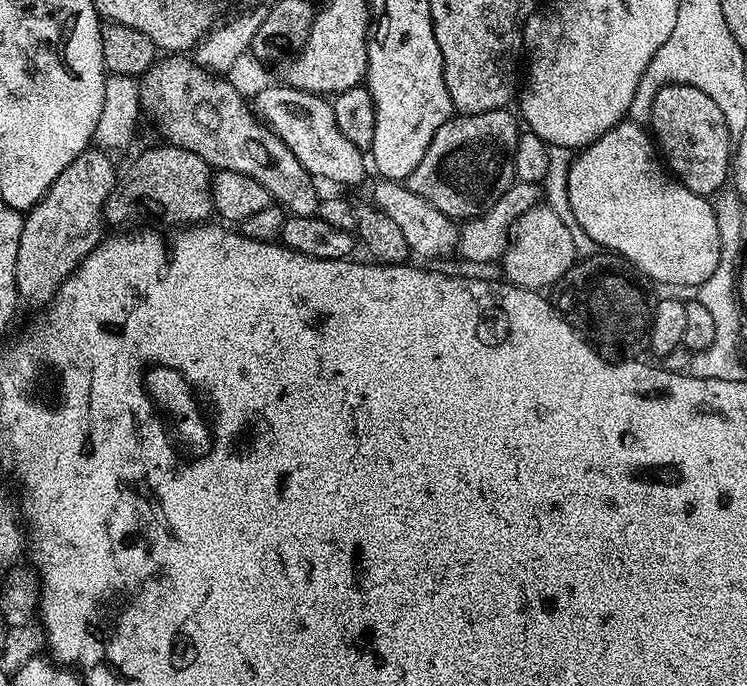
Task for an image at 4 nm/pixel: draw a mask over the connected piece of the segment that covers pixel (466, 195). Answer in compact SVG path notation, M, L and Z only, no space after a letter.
M499 108L473 116L456 114L438 126L426 154L422 154L422 162L408 175L408 188L456 222L489 212L516 180L514 150L522 128L510 113L508 108Z

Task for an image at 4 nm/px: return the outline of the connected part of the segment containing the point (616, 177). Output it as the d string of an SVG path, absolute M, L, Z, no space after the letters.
M635 122L618 123L573 159L567 178L570 208L578 226L596 246L627 260L649 281L699 289L700 284L714 274L720 261L716 209L709 197L694 194L669 175L661 161L661 165L656 161L653 137L644 131Z

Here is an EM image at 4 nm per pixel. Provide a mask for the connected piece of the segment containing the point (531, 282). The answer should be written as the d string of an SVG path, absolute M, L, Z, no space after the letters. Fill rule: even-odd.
M537 206L526 210L526 214L518 218L515 228L512 229L508 248L502 257L503 279L520 288L551 289L571 270L577 259L574 238L566 223L562 222L557 214L554 214L554 210L547 206Z

